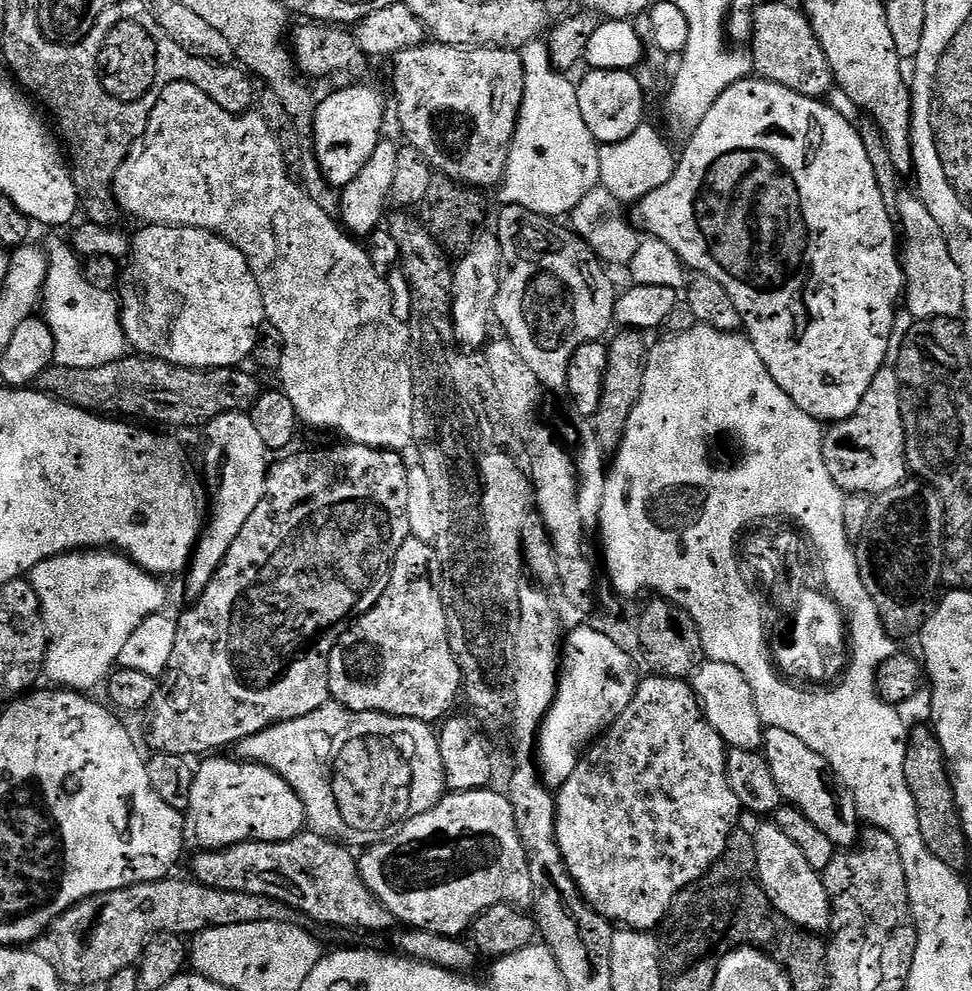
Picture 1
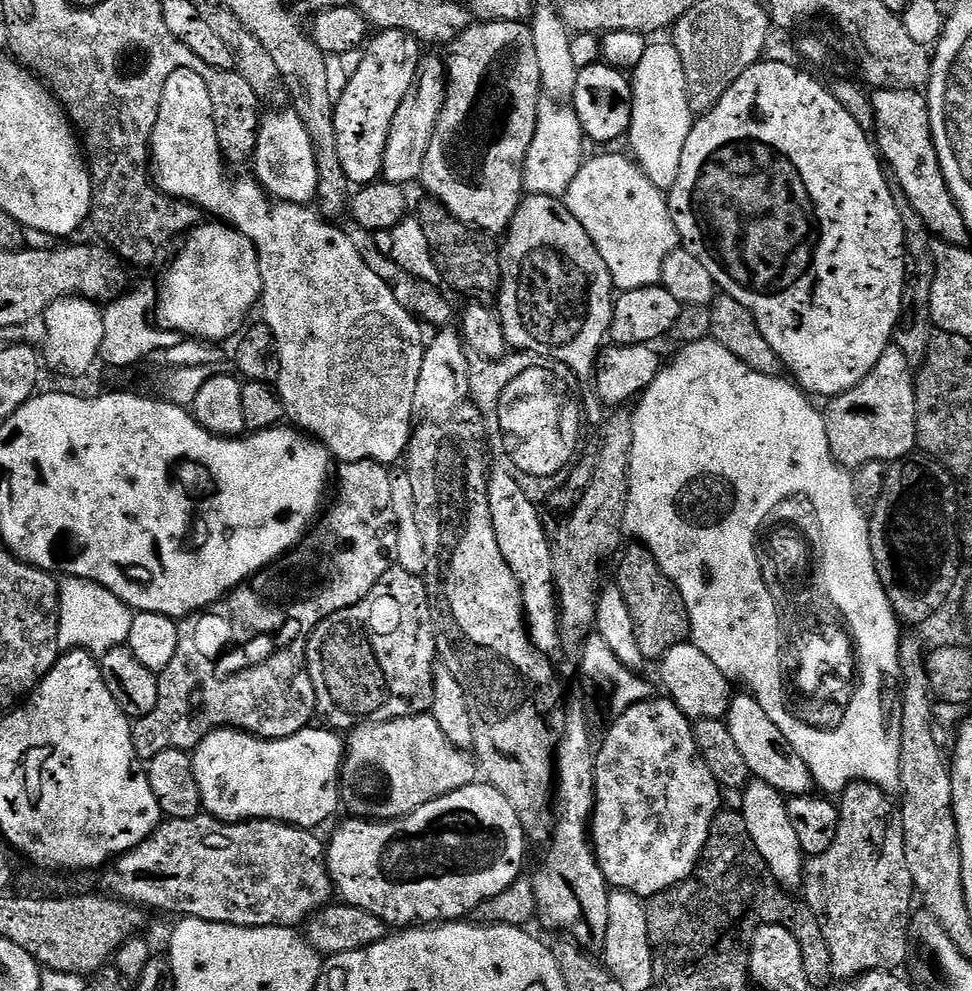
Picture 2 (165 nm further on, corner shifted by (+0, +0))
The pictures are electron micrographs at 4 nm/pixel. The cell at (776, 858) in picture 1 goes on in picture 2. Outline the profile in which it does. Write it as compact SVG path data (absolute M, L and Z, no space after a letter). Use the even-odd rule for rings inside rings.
M753 779L743 789L745 806L742 813L750 838L755 848L762 854L767 867L776 872L776 876L788 884L804 883L804 866L806 855L800 848L797 833L787 813L788 801L784 793L774 790L765 780Z

